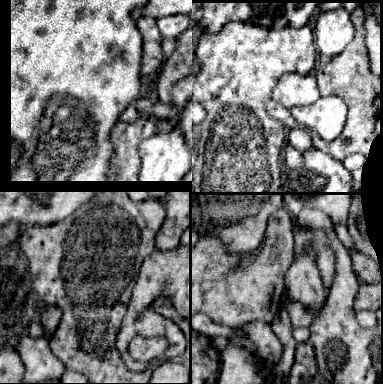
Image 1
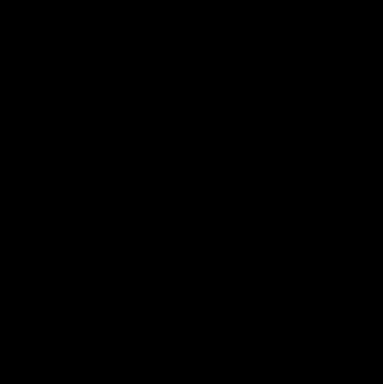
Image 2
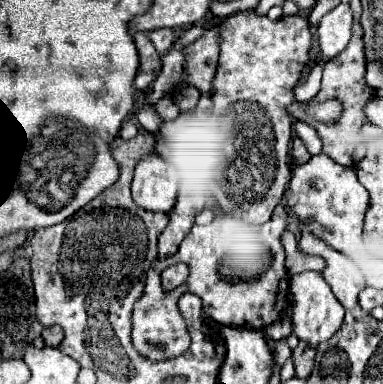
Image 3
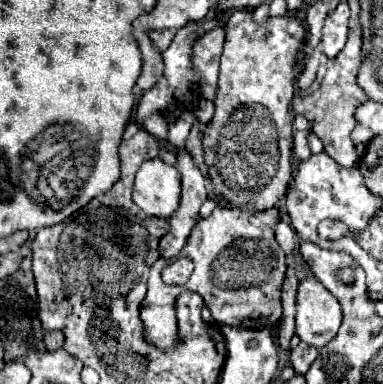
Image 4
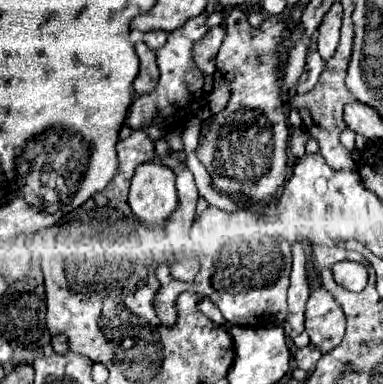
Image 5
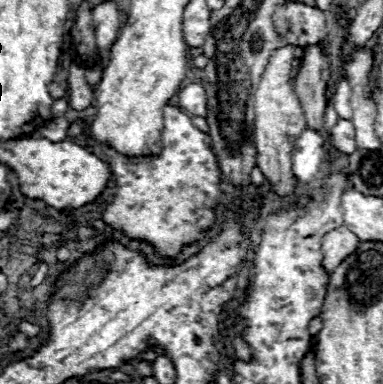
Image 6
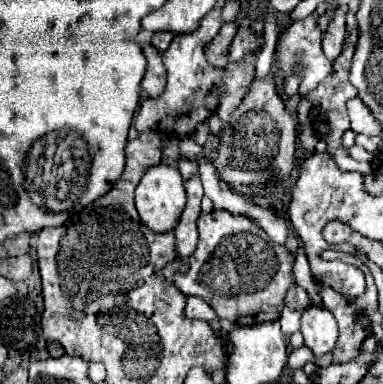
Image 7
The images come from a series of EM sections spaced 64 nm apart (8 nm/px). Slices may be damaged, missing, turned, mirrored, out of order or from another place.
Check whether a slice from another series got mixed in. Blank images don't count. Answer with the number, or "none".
6

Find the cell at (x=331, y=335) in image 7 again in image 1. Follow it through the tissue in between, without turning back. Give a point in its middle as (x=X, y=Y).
(x=303, y=284)

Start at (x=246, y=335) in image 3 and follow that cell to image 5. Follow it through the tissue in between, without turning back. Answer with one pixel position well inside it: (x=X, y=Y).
(x=261, y=355)

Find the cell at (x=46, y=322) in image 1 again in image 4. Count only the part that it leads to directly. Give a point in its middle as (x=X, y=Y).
(x=54, y=340)

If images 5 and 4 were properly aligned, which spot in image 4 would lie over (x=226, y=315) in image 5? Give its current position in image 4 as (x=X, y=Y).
(x=220, y=316)

